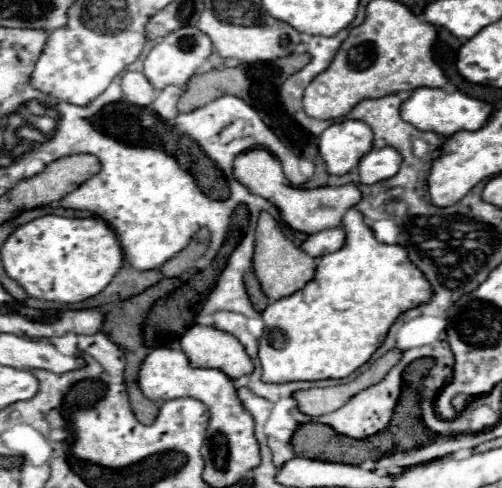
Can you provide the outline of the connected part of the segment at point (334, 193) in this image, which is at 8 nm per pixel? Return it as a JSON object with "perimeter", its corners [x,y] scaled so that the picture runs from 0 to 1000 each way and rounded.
{"perimeter":[[[502,305],[494,314],[482,314],[466,330],[466,359],[478,375],[494,379],[494,387],[506,400],[518,400],[534,412],[550,412],[550,424],[562,436],[562,449],[590,473],[602,477],[633,477],[645,469],[677,465],[681,445],[697,424],[709,424],[721,408],[721,391],[713,379],[697,375],[685,383],[633,383],[633,387],[590,387],[578,383],[574,371],[562,359],[560,336],[546,326],[542,314],[526,305]]]}

